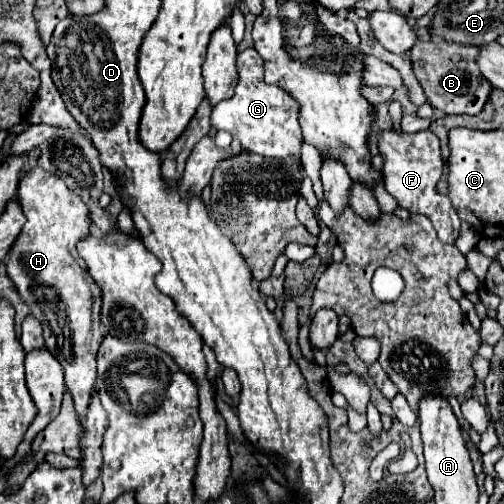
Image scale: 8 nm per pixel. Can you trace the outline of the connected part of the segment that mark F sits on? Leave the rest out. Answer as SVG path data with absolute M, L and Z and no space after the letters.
M394 130L382 132L380 138L380 154L386 158L384 162L384 188L390 192L402 208L408 212L418 212L430 218L430 222L436 226L438 240L444 244L454 244L460 234L460 218L452 210L452 204L448 202L446 194L440 194L436 184L442 176L442 152L440 152L440 140L434 132L422 130L416 134L398 134Z

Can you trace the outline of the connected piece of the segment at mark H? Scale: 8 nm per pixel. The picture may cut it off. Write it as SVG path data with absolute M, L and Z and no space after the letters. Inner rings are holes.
M30 170L24 174L24 178L20 180L18 186L18 198L26 216L26 224L18 236L18 240L12 246L12 252L8 254L8 276L12 278L14 286L18 288L20 296L24 298L24 302L30 308L30 314L42 324L44 328L44 340L46 340L46 348L56 356L56 360L62 364L64 368L64 380L66 380L66 388L70 390L72 398L74 398L74 406L80 414L80 420L84 422L84 414L86 414L86 406L90 402L90 394L94 390L94 382L96 382L96 358L98 358L98 350L102 346L104 334L96 324L94 324L94 312L92 306L98 300L98 308L102 306L102 290L96 282L92 282L92 276L88 274L84 260L78 256L76 252L76 244L86 238L90 234L90 214L88 214L88 206L72 192L68 190L68 186L64 186L64 182L60 182L60 178L56 178L56 174L46 174L44 170ZM36 292L48 292L54 294L56 300L48 300L48 296L44 294L42 300L36 300Z

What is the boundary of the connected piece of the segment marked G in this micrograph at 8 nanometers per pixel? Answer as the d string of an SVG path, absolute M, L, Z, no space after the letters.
M254 48L238 52L236 68L240 76L236 84L236 92L230 100L222 100L214 106L210 116L212 128L226 130L228 134L232 134L232 138L238 140L246 152L254 152L264 158L278 158L278 160L294 156L298 160L302 146L302 130L298 122L300 104L284 88L268 86L264 82L264 72L262 72L264 68Z

